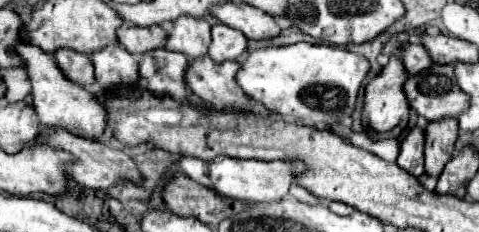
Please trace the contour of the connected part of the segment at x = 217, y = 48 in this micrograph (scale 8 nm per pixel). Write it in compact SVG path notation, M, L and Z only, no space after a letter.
M214 25L212 27L212 43L210 43L210 49L208 49L208 55L220 63L220 61L226 61L226 59L238 59L242 53L246 51L246 37L228 27L228 25Z

